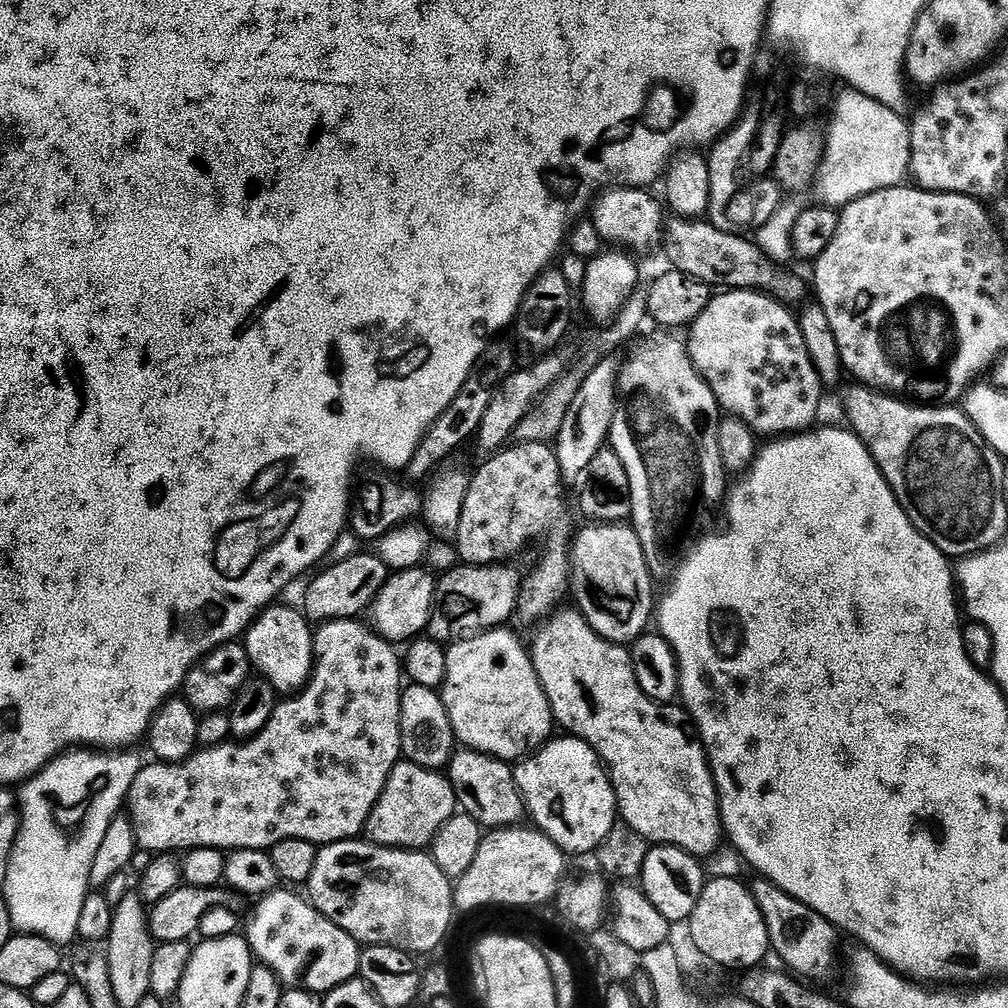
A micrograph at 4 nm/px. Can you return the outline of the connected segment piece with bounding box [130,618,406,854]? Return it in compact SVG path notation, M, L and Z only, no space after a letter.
M353 618L351 620L330 620L321 623L319 627L315 629L314 639L312 641L312 655L314 657L314 663L312 665L312 677L309 678L308 683L300 689L299 692L289 695L287 698L281 699L276 705L276 709L273 712L273 716L268 722L266 722L265 728L257 733L256 736L251 736L245 739L243 742L225 742L214 746L213 748L200 748L194 751L194 753L183 763L163 763L153 762L154 764L145 763L141 767L138 778L132 783L132 791L130 793L130 808L132 804L132 817L133 823L136 826L137 843L141 849L144 848L148 854L180 854L185 850L191 850L193 848L219 848L221 850L235 850L237 848L258 848L261 850L271 849L272 845L282 842L286 838L302 838L306 842L315 844L317 846L323 846L325 844L336 844L340 840L350 840L359 837L361 833L368 827L368 820L371 817L379 799L382 798L382 792L386 786L390 774L394 770L394 766L402 759L402 753L404 750L404 735L402 734L402 694L404 693L404 687L406 684L406 673L402 667L402 656L398 651L396 653L397 645L391 640L384 639L375 627L369 626L367 623L359 624L359 619Z

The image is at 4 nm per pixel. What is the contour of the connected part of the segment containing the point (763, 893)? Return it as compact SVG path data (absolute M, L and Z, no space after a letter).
M766 879L751 881L750 891L754 902L758 902L758 910L762 910L771 951L784 959L783 967L802 978L826 975L836 960L838 929L822 918L822 914L810 910L810 906L798 902L793 896L787 896L781 888Z

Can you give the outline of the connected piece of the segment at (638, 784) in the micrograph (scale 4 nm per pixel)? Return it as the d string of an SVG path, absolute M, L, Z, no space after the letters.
M556 610L543 621L544 628L540 628L530 640L530 655L532 665L538 674L538 678L544 687L546 698L552 707L552 714L557 725L560 724L565 729L565 733L571 734L578 740L585 740L600 759L604 761L608 776L612 780L612 789L616 792L616 802L618 805L618 816L623 823L630 825L642 838L646 838L653 845L667 846L669 848L680 848L683 852L689 852L691 856L705 858L720 844L722 840L722 821L720 819L720 797L716 794L716 779L712 777L712 768L708 764L708 751L704 749L704 743L700 741L700 733L696 731L696 725L692 722L692 717L688 715L683 707L672 704L658 704L655 700L641 690L638 686L638 678L632 669L631 651L623 644L611 644L606 638L602 638L590 626L590 622L578 610L572 612L560 612Z

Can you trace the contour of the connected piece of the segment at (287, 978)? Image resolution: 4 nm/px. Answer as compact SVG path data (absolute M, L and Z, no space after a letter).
M277 890L259 897L257 904L260 905L246 920L248 947L253 957L269 968L281 984L305 988L307 992L333 992L359 973L361 945L346 934L346 930L323 916L303 895L295 896L292 892L295 891Z

